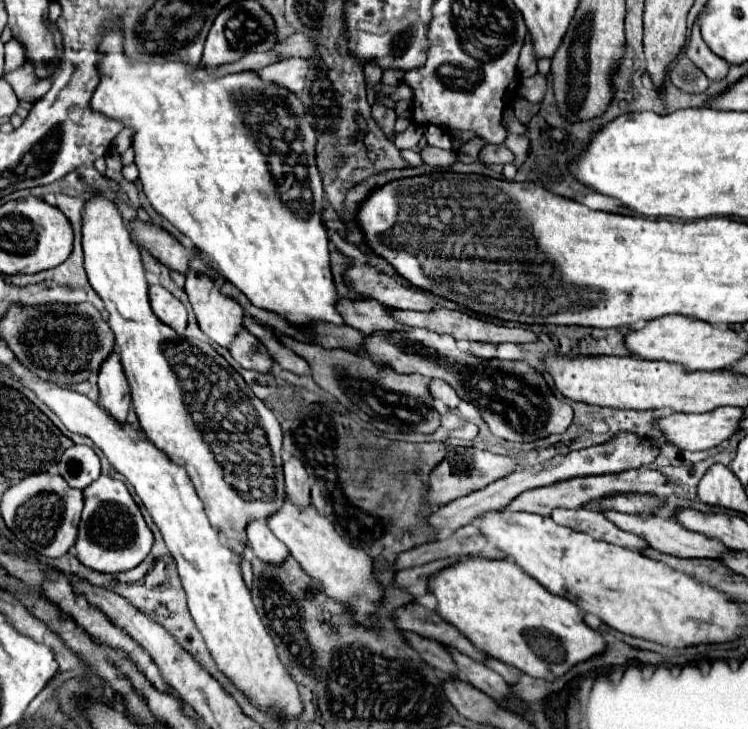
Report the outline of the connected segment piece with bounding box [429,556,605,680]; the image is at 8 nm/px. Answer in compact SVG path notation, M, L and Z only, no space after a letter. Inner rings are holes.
M465 556L455 564L437 570L429 578L429 592L437 598L437 614L445 622L451 622L463 636L467 636L467 640L471 640L479 652L511 664L533 678L553 680L565 674L573 664L605 650L605 640L583 622L581 610L571 600L551 594L509 560Z

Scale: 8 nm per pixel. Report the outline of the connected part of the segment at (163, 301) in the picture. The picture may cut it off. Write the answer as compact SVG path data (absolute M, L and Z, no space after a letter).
M161 284L149 286L149 302L161 322L171 326L175 332L183 334L187 326L187 310L169 290L165 290Z

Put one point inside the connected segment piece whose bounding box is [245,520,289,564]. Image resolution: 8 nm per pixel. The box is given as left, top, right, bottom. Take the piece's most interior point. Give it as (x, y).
(265, 544)

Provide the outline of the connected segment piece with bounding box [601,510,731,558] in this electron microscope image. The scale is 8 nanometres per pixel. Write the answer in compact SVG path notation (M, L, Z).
M603 510L601 514L607 516L607 520L615 522L621 530L643 538L651 548L655 548L659 552L665 552L665 554L671 554L671 556L679 556L679 558L719 558L721 554L731 552L731 550L723 548L723 544L719 544L717 540L683 528L673 518L661 518L661 516L655 516L655 514L649 514L649 516L627 514L627 512L615 512L615 510Z

